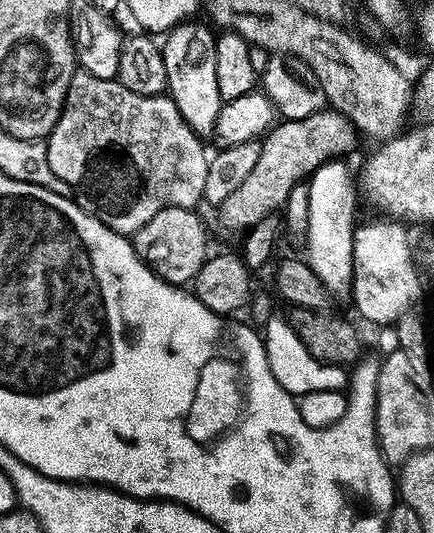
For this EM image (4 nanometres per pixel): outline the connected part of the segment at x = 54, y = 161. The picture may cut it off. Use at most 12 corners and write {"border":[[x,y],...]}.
{"border":[[73,74],[45,141],[81,210],[132,235],[202,204],[172,97]]}

